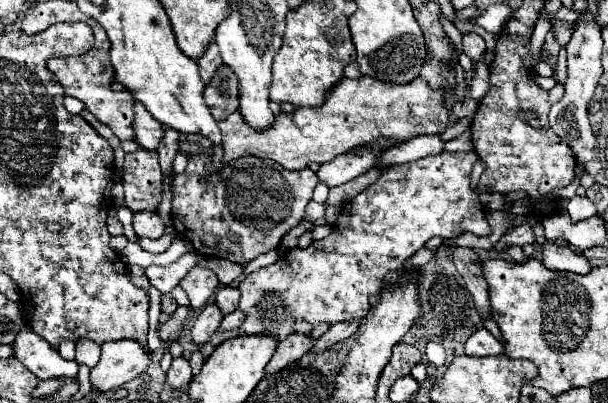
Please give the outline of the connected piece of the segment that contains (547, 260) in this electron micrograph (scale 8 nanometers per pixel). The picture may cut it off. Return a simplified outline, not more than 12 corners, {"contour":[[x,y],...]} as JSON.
{"contour":[[542,243],[548,269],[588,275],[592,265],[568,247]]}

